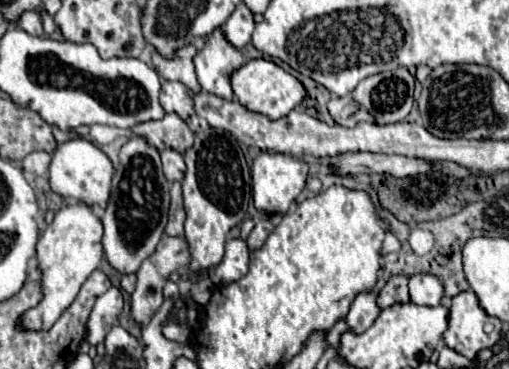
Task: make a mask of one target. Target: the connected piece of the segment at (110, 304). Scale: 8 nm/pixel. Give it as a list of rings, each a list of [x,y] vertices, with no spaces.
[[[110,287],[104,295],[100,295],[92,307],[90,319],[88,319],[88,337],[87,341],[92,346],[97,346],[104,341],[106,331],[110,331],[110,327],[116,323],[118,315],[122,313],[124,307],[124,299],[120,289]]]

